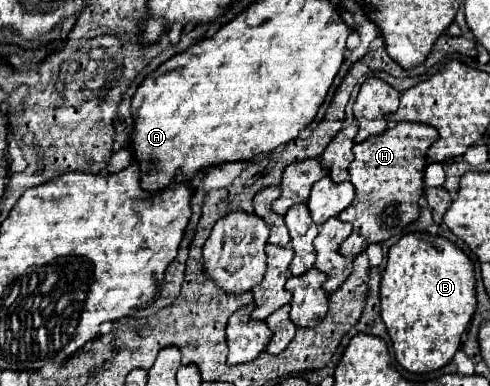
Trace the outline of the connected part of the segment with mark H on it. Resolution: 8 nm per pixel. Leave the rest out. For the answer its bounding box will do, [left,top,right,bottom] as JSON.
[338,122,438,258]

